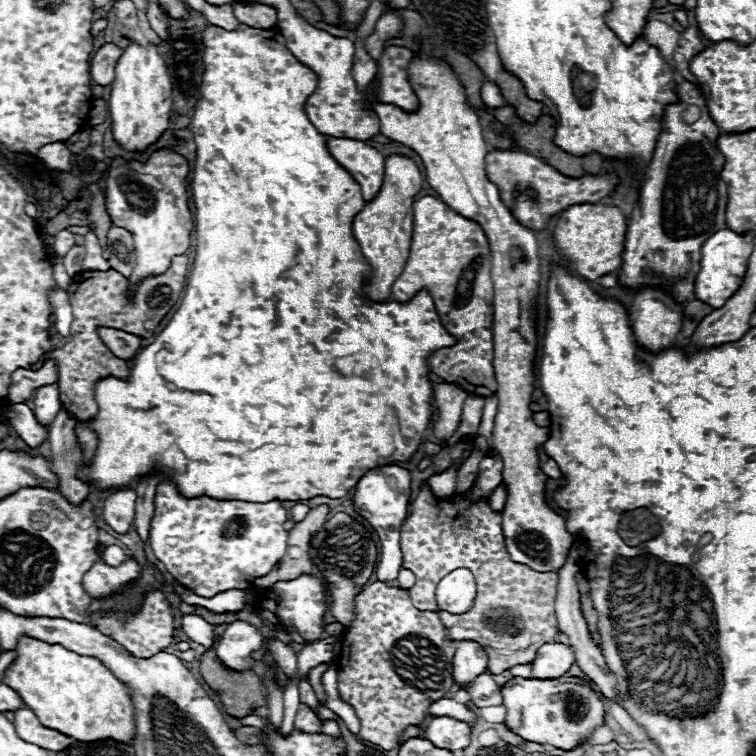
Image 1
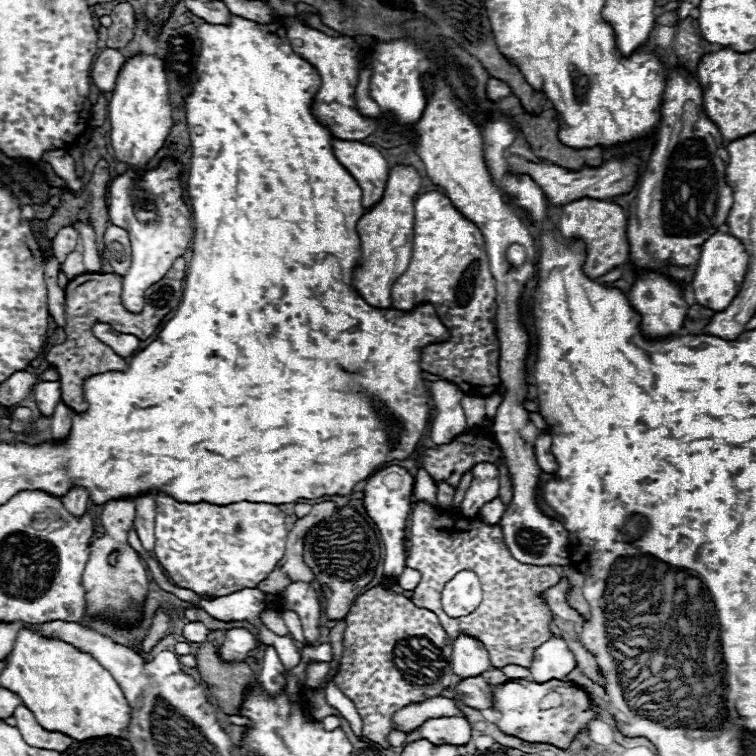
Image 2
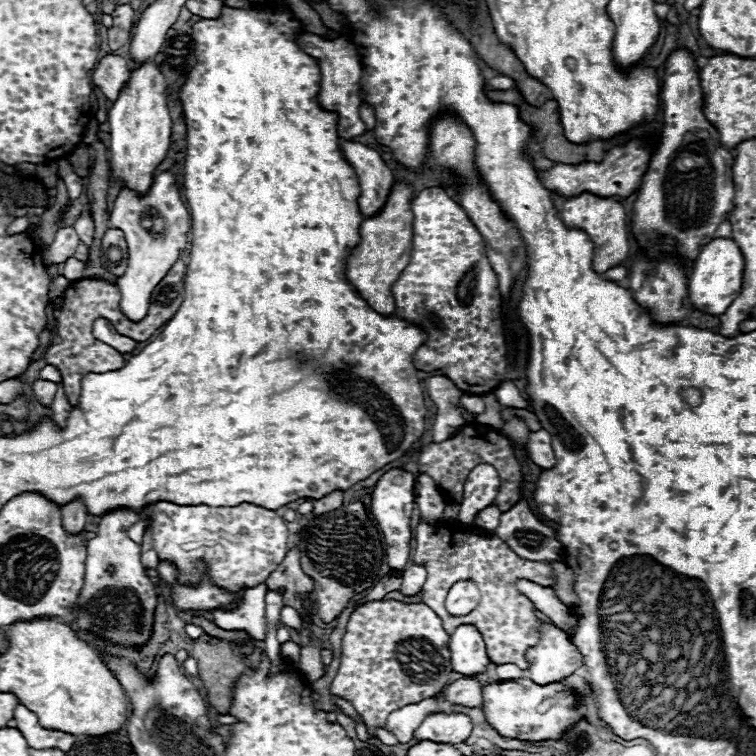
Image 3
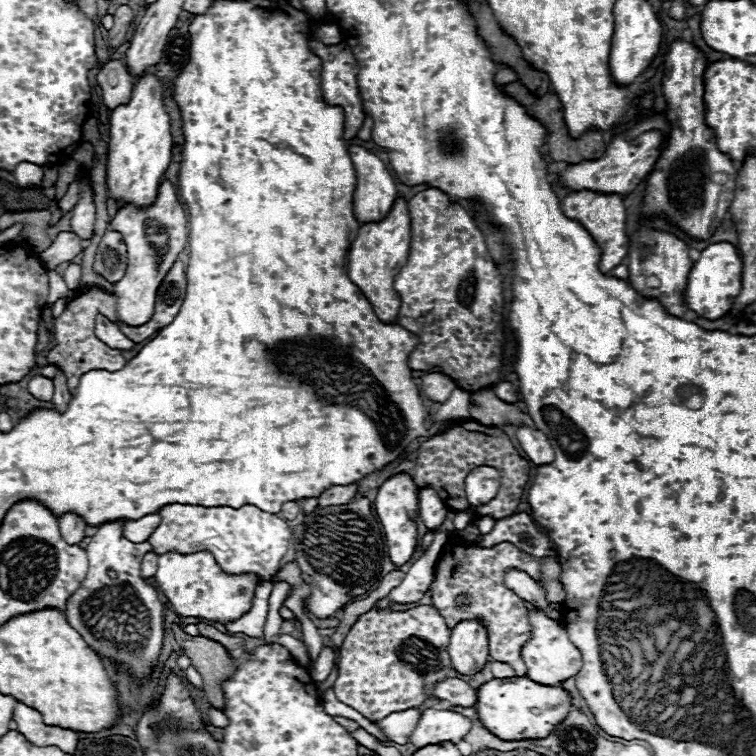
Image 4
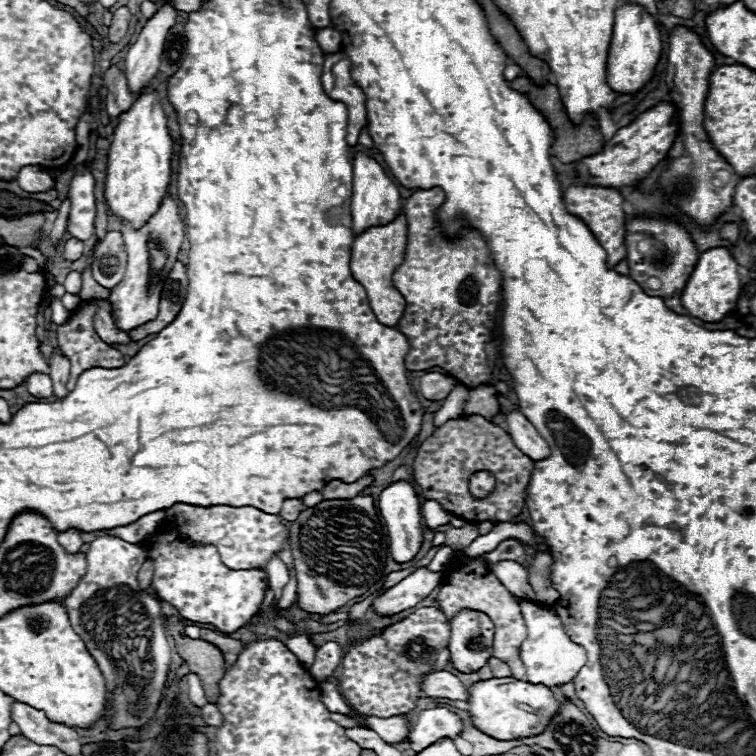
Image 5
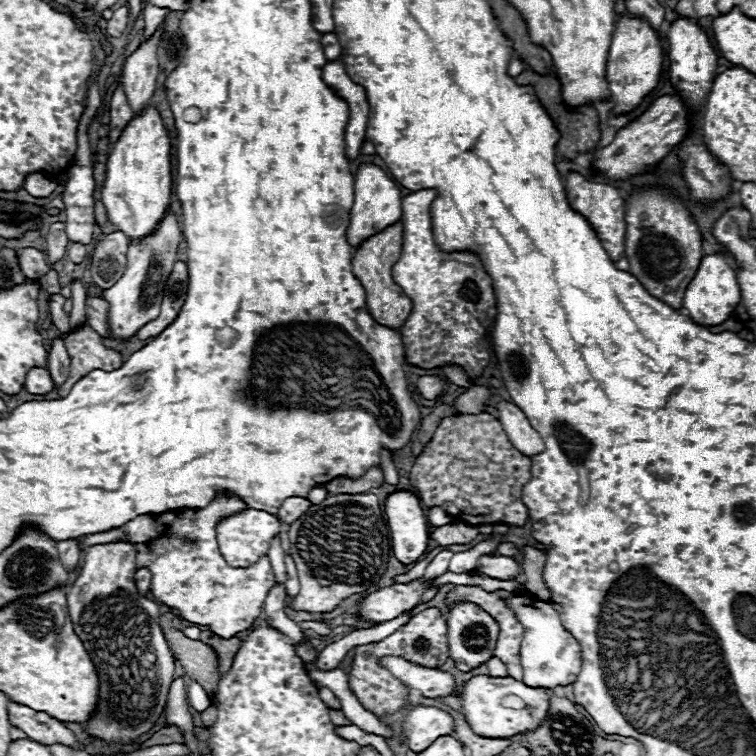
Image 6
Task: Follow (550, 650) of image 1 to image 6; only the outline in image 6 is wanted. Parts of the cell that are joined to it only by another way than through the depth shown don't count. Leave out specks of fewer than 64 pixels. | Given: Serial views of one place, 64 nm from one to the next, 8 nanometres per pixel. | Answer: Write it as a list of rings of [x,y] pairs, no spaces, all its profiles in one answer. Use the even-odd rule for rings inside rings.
[[[516,594],[506,604],[516,614],[518,622],[524,626],[524,638],[520,646],[520,664],[524,668],[524,684],[532,688],[556,688],[572,684],[580,672],[582,658],[580,658],[580,646],[578,642],[566,632],[566,628],[560,622],[558,612],[542,600],[536,600],[532,594]]]

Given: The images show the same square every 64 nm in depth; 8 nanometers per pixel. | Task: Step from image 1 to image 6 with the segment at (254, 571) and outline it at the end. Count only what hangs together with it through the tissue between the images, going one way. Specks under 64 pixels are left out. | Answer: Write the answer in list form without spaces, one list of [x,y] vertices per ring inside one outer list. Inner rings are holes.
[[[246,510],[242,514],[236,514],[236,516],[230,516],[226,520],[222,520],[216,528],[218,532],[218,544],[220,544],[220,552],[224,556],[224,560],[234,566],[234,568],[246,568],[250,564],[254,564],[260,556],[264,556],[268,552],[268,546],[270,546],[270,540],[280,534],[280,520],[274,516],[274,514],[268,514],[268,512],[262,512],[262,510]]]

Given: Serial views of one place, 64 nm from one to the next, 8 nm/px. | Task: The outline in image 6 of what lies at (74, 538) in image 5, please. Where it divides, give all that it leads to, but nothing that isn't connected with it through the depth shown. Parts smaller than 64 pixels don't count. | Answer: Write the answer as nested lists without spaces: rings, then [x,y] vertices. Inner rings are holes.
[[[66,540],[60,542],[58,546],[58,560],[66,570],[74,570],[80,562],[80,544],[78,540]]]

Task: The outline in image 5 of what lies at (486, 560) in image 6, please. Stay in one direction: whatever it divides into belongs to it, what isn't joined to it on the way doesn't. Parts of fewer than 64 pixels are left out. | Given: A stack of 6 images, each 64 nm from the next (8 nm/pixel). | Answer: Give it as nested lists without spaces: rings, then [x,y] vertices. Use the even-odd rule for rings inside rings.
[[[502,560],[498,564],[494,564],[494,576],[498,576],[498,580],[502,580],[502,584],[516,596],[516,598],[524,598],[524,600],[536,600],[534,592],[528,584],[528,572],[522,564],[512,562],[512,560]]]

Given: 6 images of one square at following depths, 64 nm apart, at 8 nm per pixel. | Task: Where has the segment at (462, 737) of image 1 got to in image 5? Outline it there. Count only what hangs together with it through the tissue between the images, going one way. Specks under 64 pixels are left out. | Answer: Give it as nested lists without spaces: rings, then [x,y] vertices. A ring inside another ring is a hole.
[[[446,708],[420,710],[416,714],[414,726],[410,728],[408,742],[412,744],[414,752],[420,752],[422,748],[428,748],[434,740],[456,738],[460,730],[462,730],[462,720],[454,712]]]

